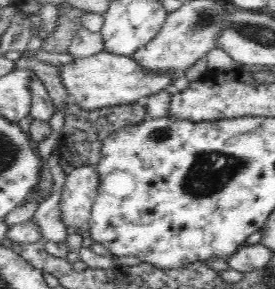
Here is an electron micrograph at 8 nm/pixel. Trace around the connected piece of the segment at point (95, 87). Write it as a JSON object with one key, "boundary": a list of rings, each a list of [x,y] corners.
{"boundary":[[[101,51],[93,56],[74,58],[72,62],[60,66],[62,83],[69,94],[70,101],[85,110],[99,109],[143,102],[149,95],[166,89],[171,81],[180,74],[159,74],[145,72],[131,56],[119,56]]]}

